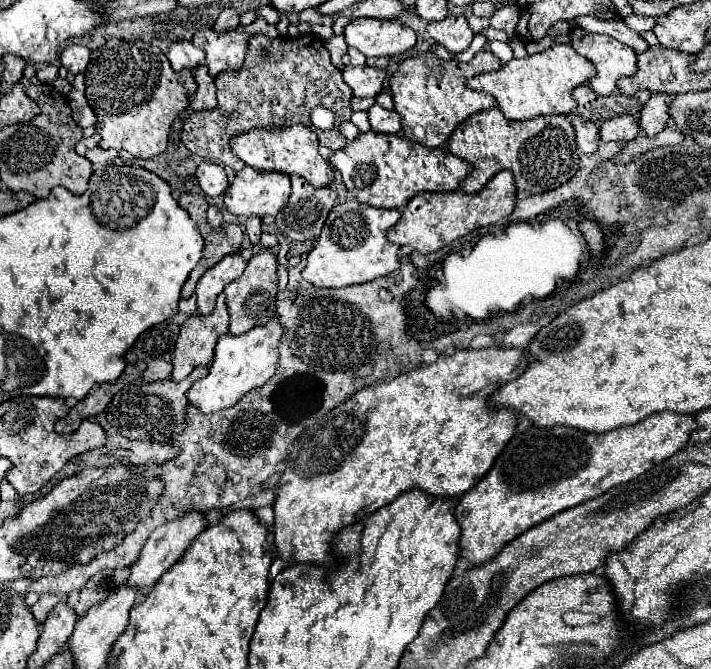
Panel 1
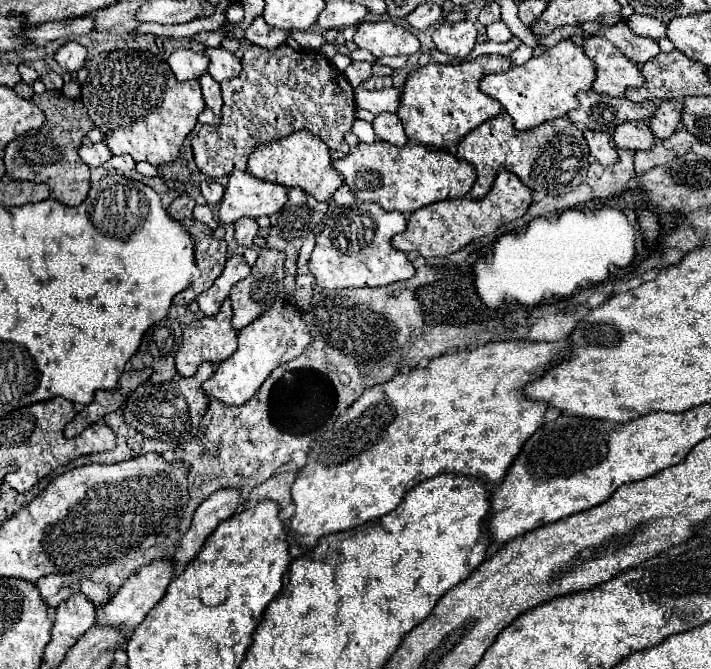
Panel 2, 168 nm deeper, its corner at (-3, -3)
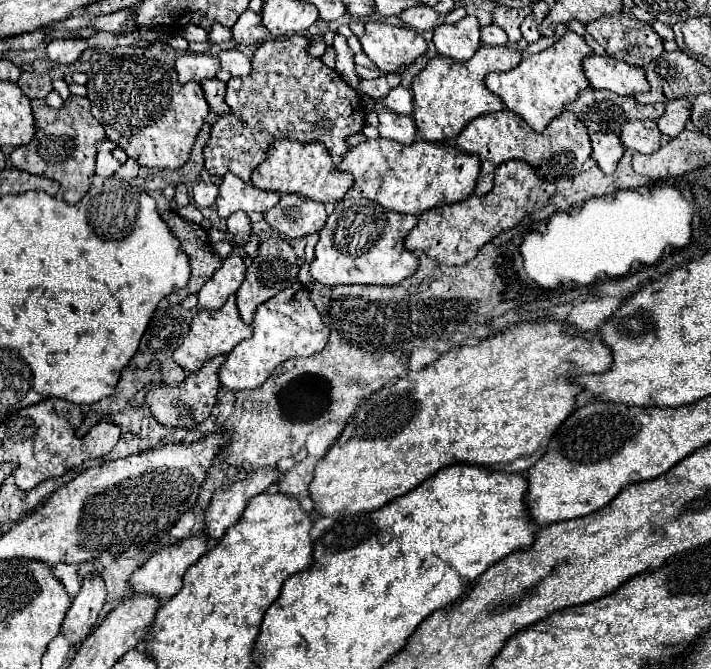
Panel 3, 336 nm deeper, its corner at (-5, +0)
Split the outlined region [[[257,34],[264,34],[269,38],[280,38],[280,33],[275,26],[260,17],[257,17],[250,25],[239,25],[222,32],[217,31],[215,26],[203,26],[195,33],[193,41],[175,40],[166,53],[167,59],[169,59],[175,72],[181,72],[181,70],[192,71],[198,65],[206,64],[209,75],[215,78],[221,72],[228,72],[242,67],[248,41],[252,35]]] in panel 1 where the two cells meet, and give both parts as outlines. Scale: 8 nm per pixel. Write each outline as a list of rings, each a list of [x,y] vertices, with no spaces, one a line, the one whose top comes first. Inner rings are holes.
[[[257,17],[250,25],[239,25],[233,29],[228,29],[228,31],[220,32],[215,29],[215,26],[203,26],[195,33],[192,43],[205,51],[204,64],[208,68],[209,75],[215,78],[221,72],[228,72],[242,67],[248,41],[252,35],[257,34],[264,34],[269,38],[280,38],[280,33],[275,26],[267,23],[264,18]]]
[[[175,40],[166,54],[175,72],[195,70],[198,65],[204,64],[206,58],[205,51],[188,40]]]

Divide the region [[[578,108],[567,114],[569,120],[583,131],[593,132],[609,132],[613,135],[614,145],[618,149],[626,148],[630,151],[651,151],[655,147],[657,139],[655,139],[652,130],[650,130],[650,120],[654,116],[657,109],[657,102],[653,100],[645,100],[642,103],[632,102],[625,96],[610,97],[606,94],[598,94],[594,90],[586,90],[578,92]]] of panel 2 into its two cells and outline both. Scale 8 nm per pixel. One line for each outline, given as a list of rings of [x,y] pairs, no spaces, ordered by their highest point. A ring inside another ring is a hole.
[[[594,90],[578,92],[578,108],[567,114],[569,120],[583,131],[609,132],[614,135],[616,126],[623,122],[640,121],[650,125],[657,109],[657,102],[645,100],[632,102],[625,96],[610,97]]]
[[[629,121],[616,126],[613,142],[618,149],[626,148],[630,151],[651,151],[655,147],[655,139],[652,130],[645,122]]]

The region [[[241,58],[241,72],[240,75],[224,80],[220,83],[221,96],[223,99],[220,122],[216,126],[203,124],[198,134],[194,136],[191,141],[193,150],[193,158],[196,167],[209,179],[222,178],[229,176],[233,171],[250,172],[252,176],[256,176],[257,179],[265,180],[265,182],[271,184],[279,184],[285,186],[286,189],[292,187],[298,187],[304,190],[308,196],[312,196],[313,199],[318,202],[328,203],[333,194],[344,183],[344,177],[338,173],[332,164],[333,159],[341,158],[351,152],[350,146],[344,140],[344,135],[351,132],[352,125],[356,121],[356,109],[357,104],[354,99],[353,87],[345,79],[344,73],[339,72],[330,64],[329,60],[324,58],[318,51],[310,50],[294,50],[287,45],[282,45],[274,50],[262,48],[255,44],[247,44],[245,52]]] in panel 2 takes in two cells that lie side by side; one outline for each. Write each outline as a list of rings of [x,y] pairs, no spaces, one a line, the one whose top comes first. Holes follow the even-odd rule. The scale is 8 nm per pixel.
[[[249,43],[243,55],[240,75],[220,83],[223,99],[220,122],[216,126],[203,124],[191,141],[196,167],[206,177],[216,180],[229,176],[233,171],[247,171],[248,157],[256,151],[256,147],[298,130],[306,130],[324,140],[331,152],[331,159],[344,157],[351,152],[344,135],[351,132],[357,119],[357,104],[353,87],[343,72],[336,70],[318,51],[294,50],[287,45],[272,50]]]
[[[298,130],[256,147],[256,151],[248,157],[247,172],[257,179],[285,186],[286,189],[301,188],[318,202],[328,203],[344,183],[344,177],[334,169],[332,161],[331,152],[324,140],[306,130]]]

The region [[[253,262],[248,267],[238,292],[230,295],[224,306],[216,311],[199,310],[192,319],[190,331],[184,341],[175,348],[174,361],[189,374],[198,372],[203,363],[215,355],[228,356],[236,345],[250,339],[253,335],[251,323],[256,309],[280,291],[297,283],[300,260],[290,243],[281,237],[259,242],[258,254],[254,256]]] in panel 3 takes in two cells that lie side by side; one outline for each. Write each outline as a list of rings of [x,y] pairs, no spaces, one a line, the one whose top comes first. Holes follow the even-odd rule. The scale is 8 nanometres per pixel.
[[[281,237],[278,239],[268,238],[263,243],[259,242],[258,254],[254,256],[253,262],[248,267],[245,279],[236,292],[240,318],[244,324],[248,325],[253,323],[254,313],[260,305],[275,297],[280,291],[297,283],[300,265],[300,260],[294,253],[294,248]]]
[[[236,294],[230,295],[224,306],[216,311],[199,310],[190,324],[190,331],[184,337],[184,341],[175,348],[173,358],[182,369],[189,374],[198,372],[205,361],[209,361],[215,355],[228,356],[230,351],[242,341],[250,339],[253,335],[251,325],[244,324],[237,308]]]

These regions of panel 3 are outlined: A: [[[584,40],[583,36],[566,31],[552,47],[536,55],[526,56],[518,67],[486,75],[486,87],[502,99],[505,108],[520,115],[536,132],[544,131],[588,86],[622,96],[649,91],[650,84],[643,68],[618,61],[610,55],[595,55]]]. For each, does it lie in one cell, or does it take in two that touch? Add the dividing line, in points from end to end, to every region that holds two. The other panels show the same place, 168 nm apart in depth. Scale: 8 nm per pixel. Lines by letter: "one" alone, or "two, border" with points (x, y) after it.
A: two, border (593, 52), (582, 61), (581, 65), (590, 85)

